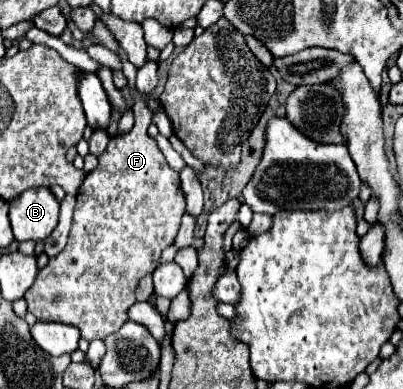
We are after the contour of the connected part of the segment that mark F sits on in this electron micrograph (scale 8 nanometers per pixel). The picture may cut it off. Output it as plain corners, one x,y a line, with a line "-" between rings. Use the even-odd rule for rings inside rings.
121,47
117,49
117,55
119,59
123,59
121,71
127,77
127,87
133,97
131,108
135,125
129,133
119,133
109,139
107,149
99,155
97,169
87,173
83,185
79,187
67,247
57,257
49,259
47,267
37,273
35,285
25,295
29,311
39,321
59,321
65,325
73,325
87,341
105,339
105,335
119,331
129,321
127,311
137,301
135,291
139,281
157,269
163,249
173,245
181,225
181,217
185,215
185,197
179,187
179,173
167,165
155,139
147,135
147,127
152,123
152,113
135,87
137,67
129,63

